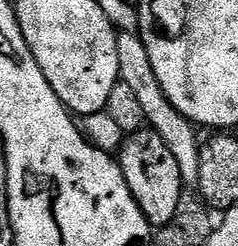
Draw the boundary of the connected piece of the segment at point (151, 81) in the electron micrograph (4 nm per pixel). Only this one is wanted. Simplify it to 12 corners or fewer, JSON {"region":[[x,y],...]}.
{"region":[[138,32],[119,33],[119,79],[165,139],[184,186],[199,184],[196,126],[169,101]]}

